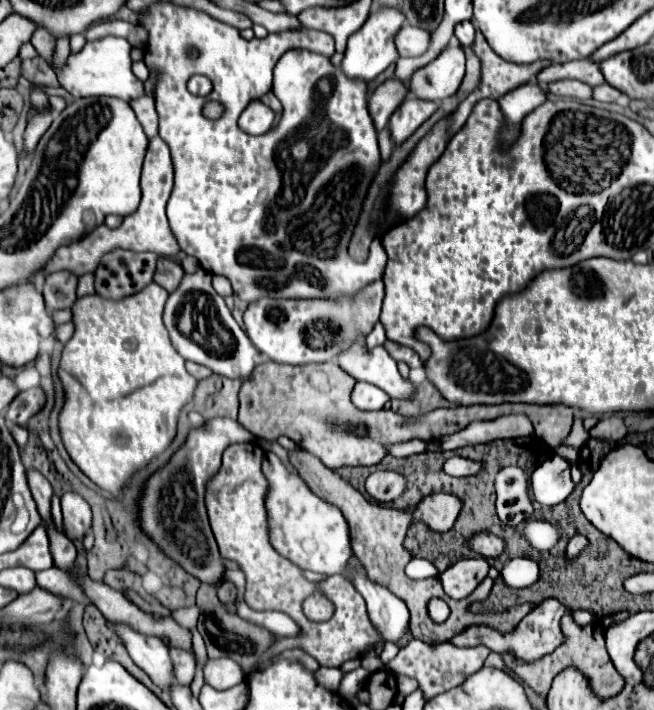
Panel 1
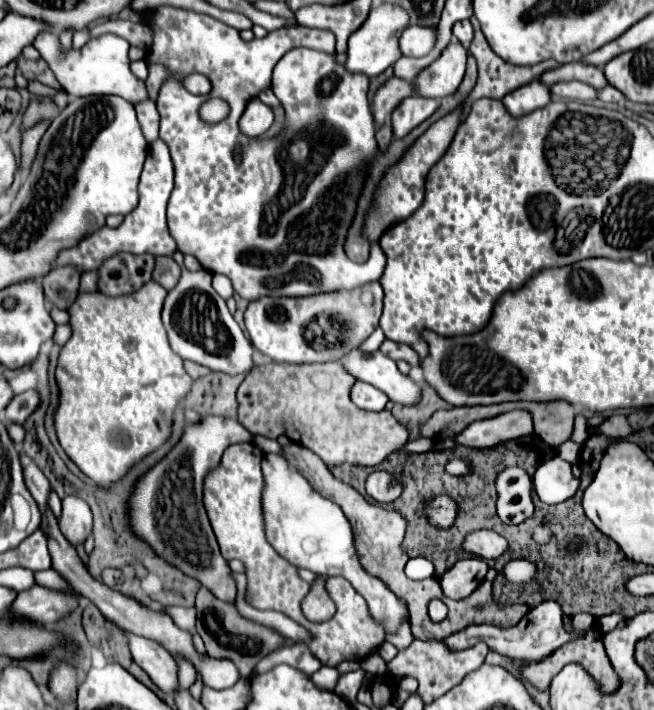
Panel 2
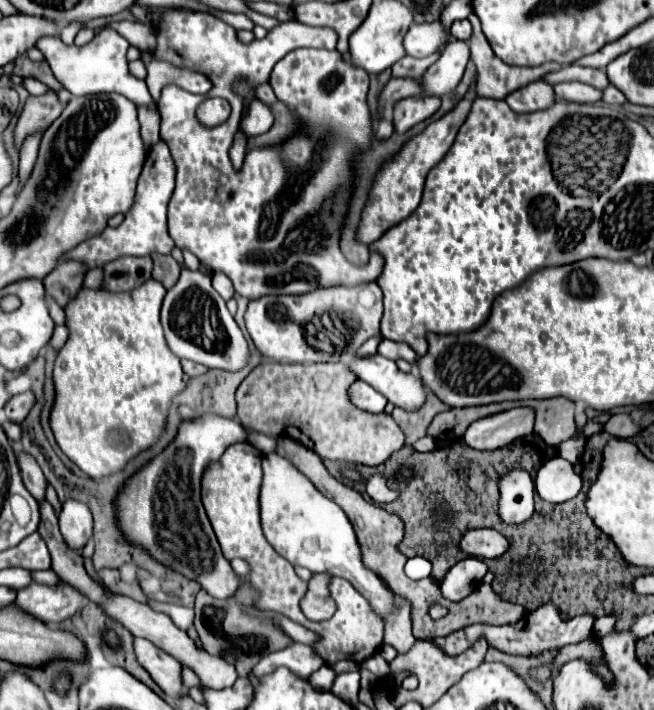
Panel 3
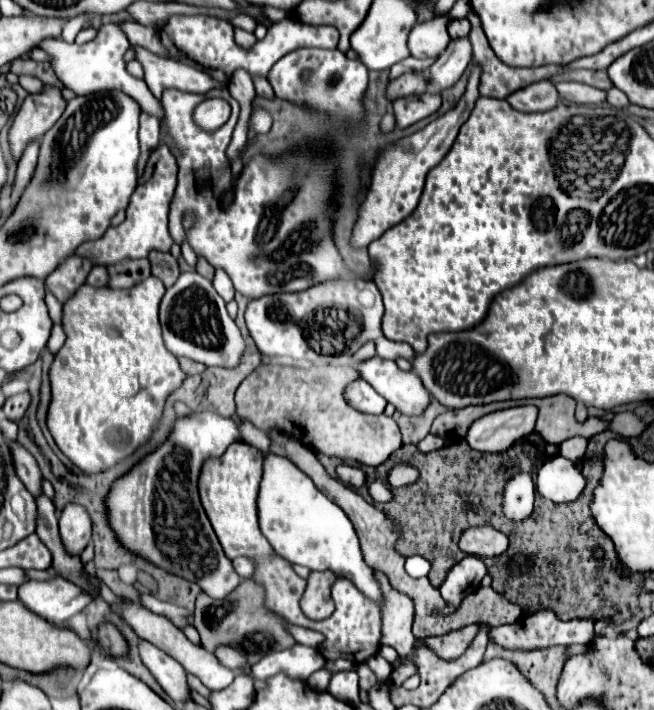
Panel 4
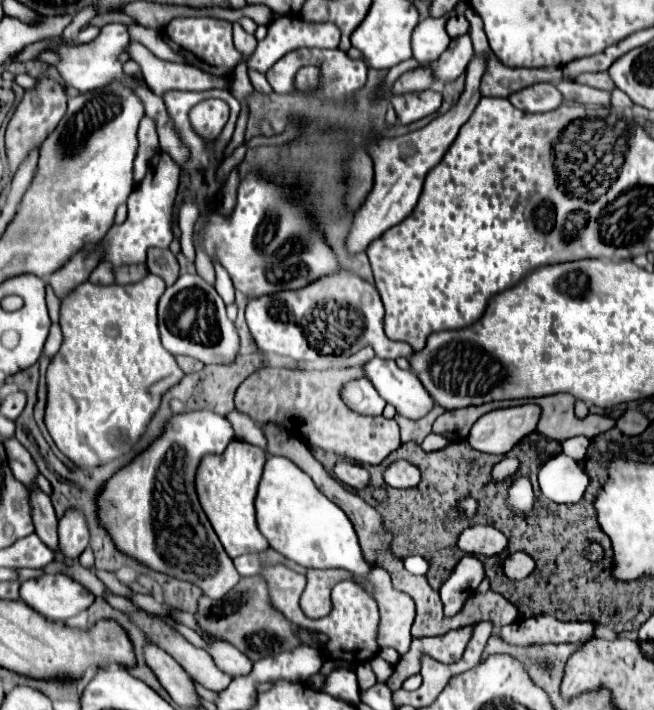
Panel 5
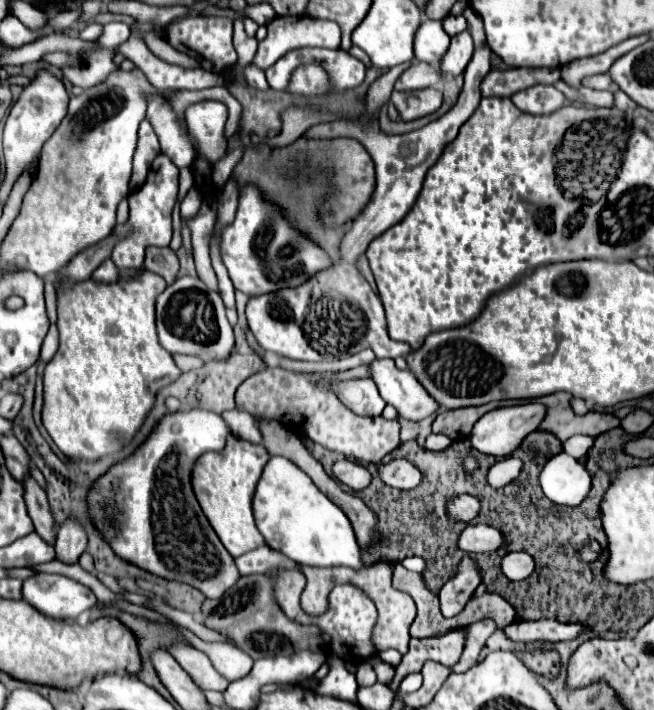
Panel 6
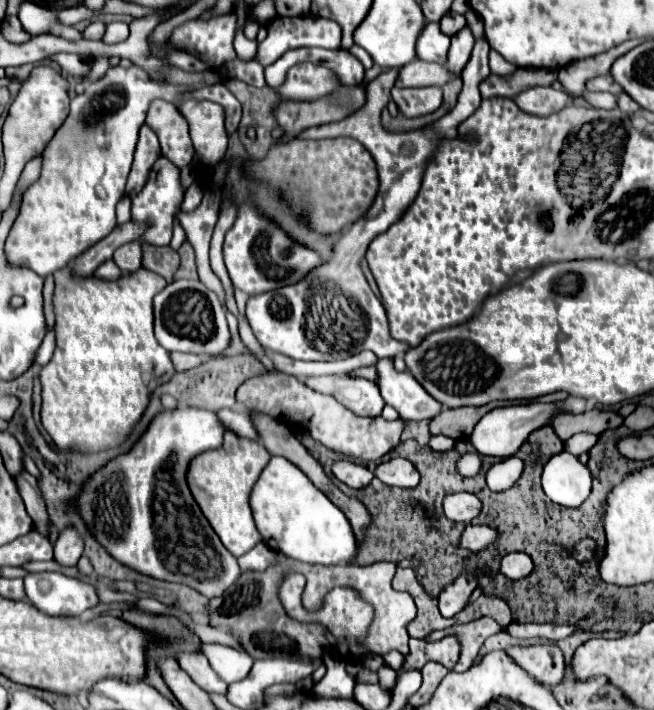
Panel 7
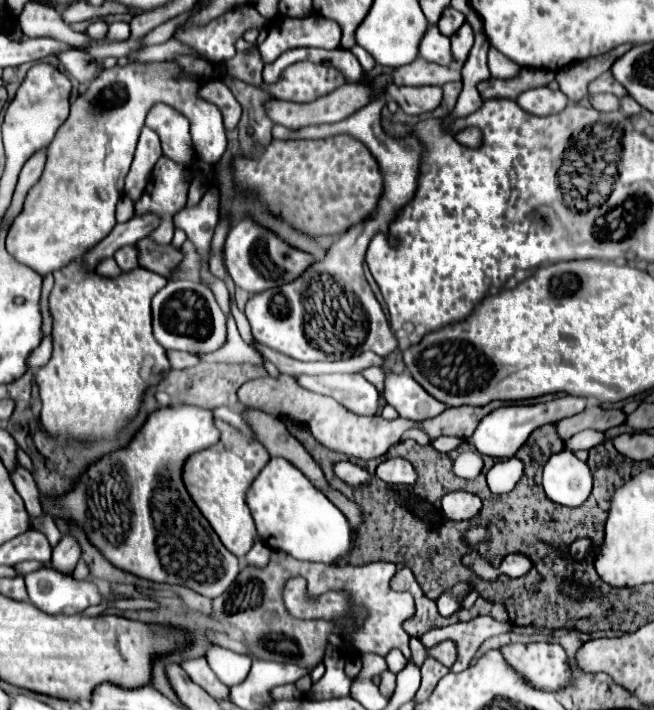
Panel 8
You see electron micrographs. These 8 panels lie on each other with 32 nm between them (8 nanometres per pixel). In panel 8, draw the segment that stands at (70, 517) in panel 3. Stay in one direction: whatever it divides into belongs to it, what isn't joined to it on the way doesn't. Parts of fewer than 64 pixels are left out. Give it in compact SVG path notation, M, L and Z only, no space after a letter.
M64 534L52 552L52 566L62 574L70 574L80 560L80 544L72 534Z

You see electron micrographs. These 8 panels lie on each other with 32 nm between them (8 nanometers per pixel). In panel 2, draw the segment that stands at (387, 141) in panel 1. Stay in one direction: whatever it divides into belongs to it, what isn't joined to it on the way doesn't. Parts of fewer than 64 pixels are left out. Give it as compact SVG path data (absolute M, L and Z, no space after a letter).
M385 124L376 131L376 140L381 150L385 151L393 138L392 128L389 124Z

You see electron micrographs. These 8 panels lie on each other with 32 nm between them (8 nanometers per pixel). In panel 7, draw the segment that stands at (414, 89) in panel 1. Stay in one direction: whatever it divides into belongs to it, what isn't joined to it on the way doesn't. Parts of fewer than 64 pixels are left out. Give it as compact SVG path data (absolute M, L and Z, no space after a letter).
M464 28L456 36L452 36L452 44L450 44L444 68L448 68L448 72L452 72L452 74L460 74L470 60L472 48L474 48L472 32L470 32L470 28Z

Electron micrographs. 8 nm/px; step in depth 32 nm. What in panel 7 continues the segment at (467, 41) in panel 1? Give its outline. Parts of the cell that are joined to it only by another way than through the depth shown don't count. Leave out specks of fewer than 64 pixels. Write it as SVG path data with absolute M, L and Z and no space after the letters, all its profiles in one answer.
M448 12L442 20L440 20L440 28L444 34L448 36L454 36L456 32L460 32L462 28L466 28L466 20L462 14L456 14L456 12Z

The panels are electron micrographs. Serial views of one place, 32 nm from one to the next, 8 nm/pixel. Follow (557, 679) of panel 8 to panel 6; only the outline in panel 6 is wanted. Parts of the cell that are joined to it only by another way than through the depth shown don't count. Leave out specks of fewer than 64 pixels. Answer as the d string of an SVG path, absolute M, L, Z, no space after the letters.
M536 652L536 654L518 654L518 656L530 670L538 674L544 674L548 678L554 678L558 674L558 654L554 652Z

